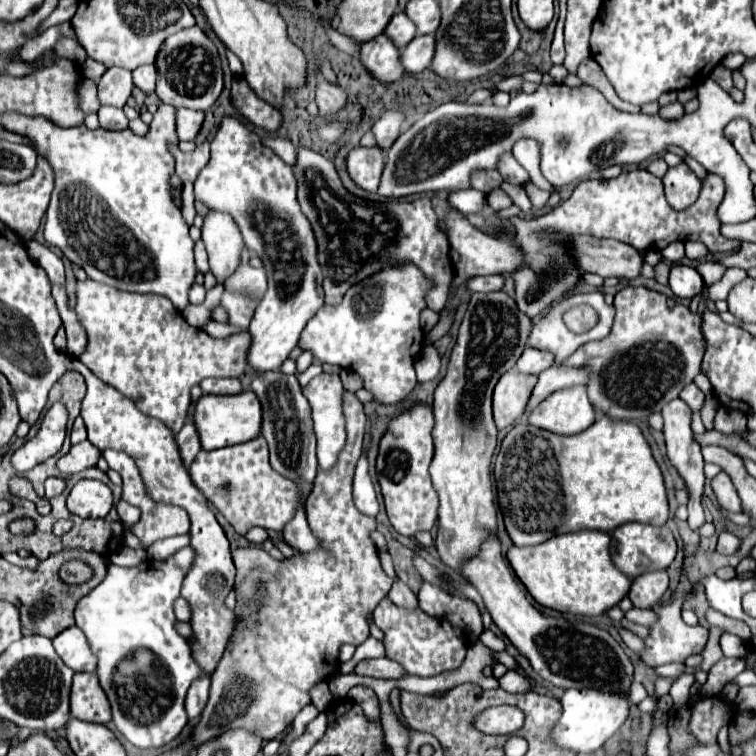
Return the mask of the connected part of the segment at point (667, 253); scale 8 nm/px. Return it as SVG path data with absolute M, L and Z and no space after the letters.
M671 243L671 245L667 245L661 253L663 253L665 259L677 263L677 261L681 261L681 259L685 257L685 247L683 247L683 243Z

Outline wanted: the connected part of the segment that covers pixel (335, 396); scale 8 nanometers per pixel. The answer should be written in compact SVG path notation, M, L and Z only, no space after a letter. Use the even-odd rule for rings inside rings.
M321 373L309 381L307 387L303 387L303 395L307 397L311 411L313 411L313 423L315 423L315 435L317 435L317 459L321 469L331 469L337 461L339 451L345 445L345 425L343 425L343 411L341 411L341 395L343 385L339 375Z

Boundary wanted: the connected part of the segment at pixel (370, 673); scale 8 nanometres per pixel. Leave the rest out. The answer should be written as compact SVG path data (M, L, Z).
M381 657L381 659L363 659L355 665L353 673L357 675L367 675L367 677L381 677L381 679L399 679L403 677L403 669L399 663Z

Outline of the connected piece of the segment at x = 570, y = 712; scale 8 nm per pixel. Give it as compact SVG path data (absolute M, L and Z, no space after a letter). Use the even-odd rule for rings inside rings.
M567 689L561 697L563 717L555 725L555 743L563 749L573 749L577 753L591 753L599 749L629 717L629 693L607 693L601 689Z

